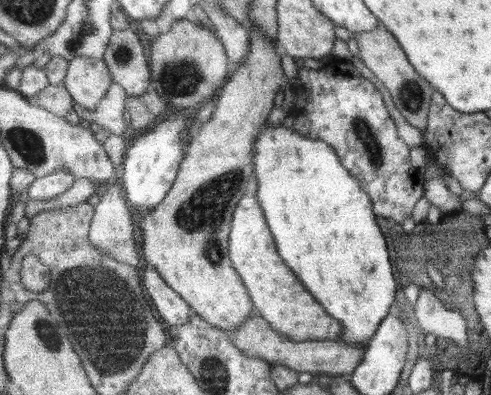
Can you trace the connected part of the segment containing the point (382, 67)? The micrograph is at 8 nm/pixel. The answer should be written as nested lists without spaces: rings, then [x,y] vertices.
[[[378,22],[378,26],[373,30],[354,33],[352,36],[357,40],[360,60],[389,90],[392,100],[403,118],[418,128],[422,136],[425,136],[427,115],[429,115],[429,107],[431,106],[431,86],[415,72],[411,63],[405,58],[405,53],[398,40],[385,29],[381,22]]]

